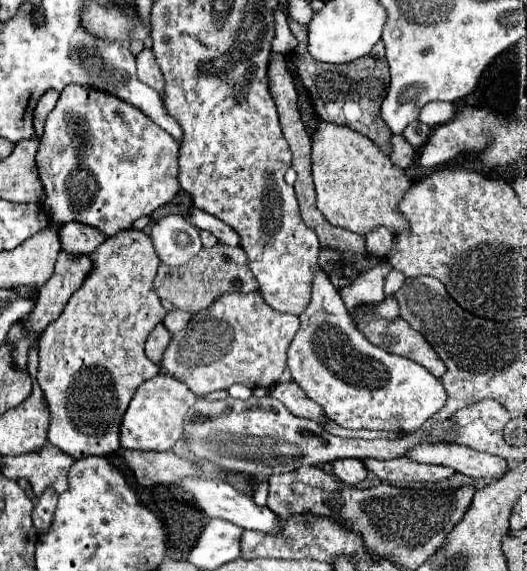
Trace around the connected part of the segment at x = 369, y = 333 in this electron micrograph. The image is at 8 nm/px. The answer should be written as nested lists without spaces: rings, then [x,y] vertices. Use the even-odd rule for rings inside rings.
[[[365,305],[365,307],[355,309],[355,311],[351,313],[351,319],[353,319],[355,327],[357,327],[373,345],[377,345],[377,347],[381,347],[381,349],[385,349],[385,351],[389,351],[389,353],[395,353],[395,355],[413,359],[415,363],[423,365],[423,367],[425,367],[429,373],[433,373],[435,377],[441,377],[441,375],[447,371],[445,363],[443,363],[443,361],[439,359],[439,355],[433,351],[433,347],[429,345],[429,341],[427,341],[419,331],[411,329],[411,325],[409,325],[405,319],[393,319],[393,321],[381,319],[381,317],[377,317],[377,315],[373,313],[371,305]]]

